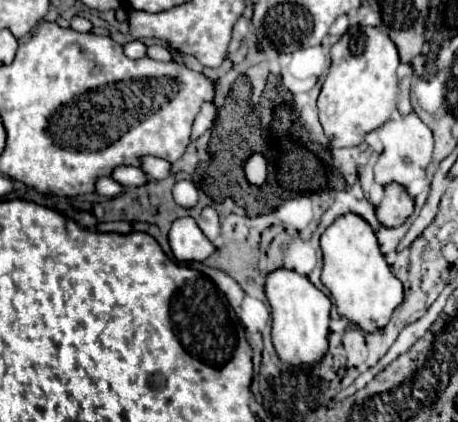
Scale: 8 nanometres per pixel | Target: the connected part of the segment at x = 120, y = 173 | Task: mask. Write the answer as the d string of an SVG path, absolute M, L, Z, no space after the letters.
M118 166L112 172L112 178L116 182L120 182L126 188L134 188L134 186L142 186L148 182L148 176L144 174L142 168L134 168L134 166Z

